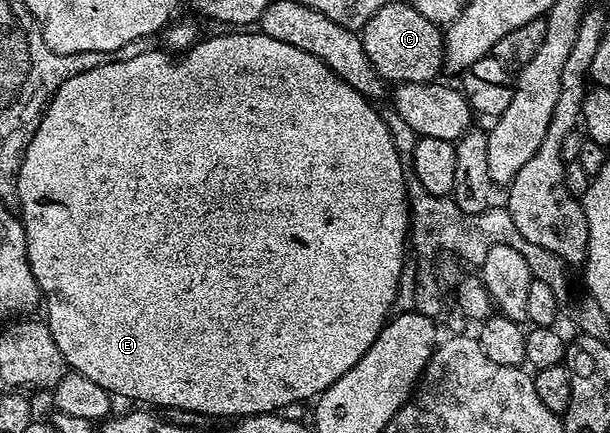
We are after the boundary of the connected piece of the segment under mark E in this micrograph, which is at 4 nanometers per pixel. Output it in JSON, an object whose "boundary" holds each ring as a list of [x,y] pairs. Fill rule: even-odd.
{"boundary":[[[249,33],[210,34],[209,39],[202,38],[180,57],[174,57],[164,50],[161,52],[146,49],[139,57],[131,57],[131,61],[115,61],[99,65],[99,69],[87,69],[87,73],[71,77],[71,81],[67,81],[49,100],[49,105],[39,121],[39,129],[35,129],[35,137],[31,137],[27,145],[17,174],[17,202],[19,218],[25,224],[27,257],[31,273],[41,286],[42,296],[47,303],[49,299],[47,322],[51,329],[51,337],[55,337],[55,345],[59,345],[59,353],[63,353],[66,364],[72,370],[83,373],[83,377],[95,381],[95,385],[103,385],[103,389],[107,389],[110,395],[114,397],[122,395],[125,399],[134,399],[137,402],[134,404],[137,405],[191,411],[197,417],[201,415],[244,417],[277,413],[285,409],[281,407],[301,403],[304,399],[316,400],[317,396],[323,394],[328,387],[335,385],[335,381],[339,381],[339,377],[343,377],[347,369],[355,366],[359,357],[367,353],[367,349],[371,349],[375,337],[379,337],[394,310],[392,307],[397,299],[397,286],[401,283],[401,270],[405,267],[405,251],[407,255],[409,197],[405,189],[407,173],[400,163],[395,145],[392,144],[391,133],[380,119],[378,108],[370,100],[363,98],[358,91],[351,89],[351,85],[347,85],[347,81],[340,79],[327,65],[323,65],[319,57],[311,57],[311,53],[295,49],[295,45],[283,45],[283,41],[275,41],[275,37],[267,37],[260,33],[245,34]]]}

